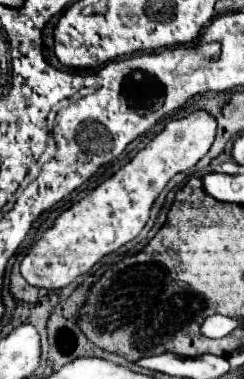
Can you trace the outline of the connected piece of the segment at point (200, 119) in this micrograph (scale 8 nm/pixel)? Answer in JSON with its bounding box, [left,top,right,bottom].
[20,111,216,289]

